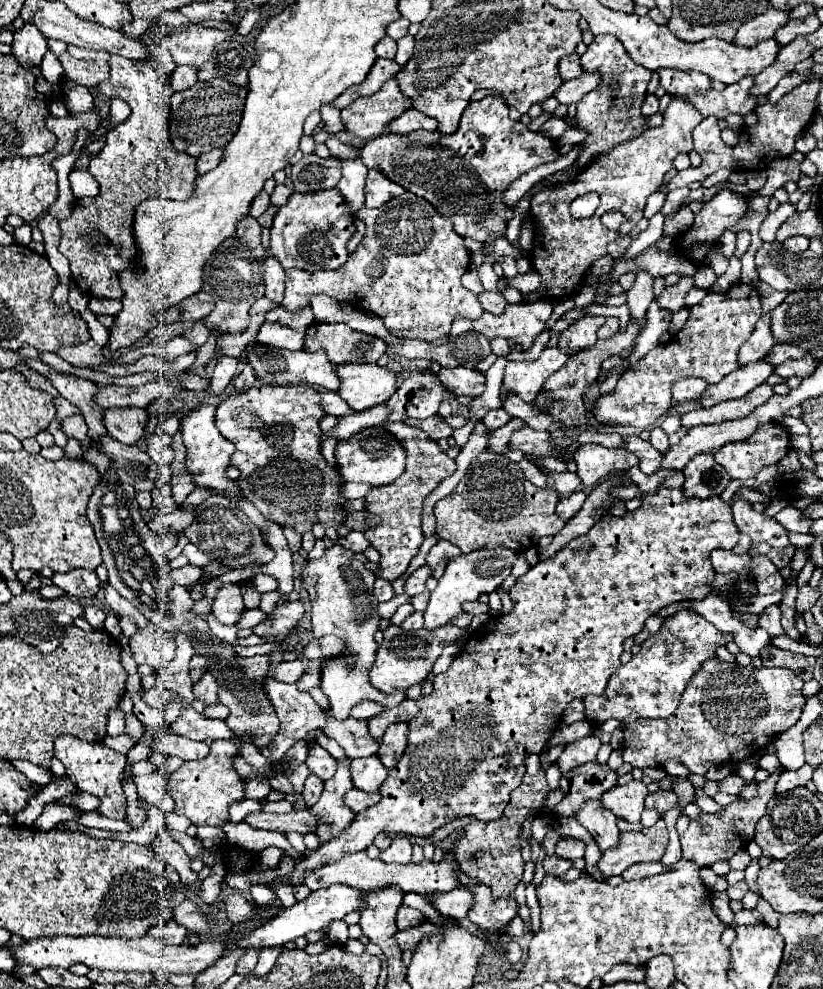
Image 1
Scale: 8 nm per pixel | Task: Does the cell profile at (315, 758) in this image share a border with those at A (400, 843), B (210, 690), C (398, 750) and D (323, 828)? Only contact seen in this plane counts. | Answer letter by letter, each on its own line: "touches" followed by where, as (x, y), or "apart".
A: apart
B: apart
C: apart
D: touches (334, 772)

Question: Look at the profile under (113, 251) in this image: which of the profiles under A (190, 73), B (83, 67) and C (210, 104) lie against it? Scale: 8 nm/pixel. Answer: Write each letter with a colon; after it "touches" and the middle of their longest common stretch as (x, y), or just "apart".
A: touches (170, 81)
B: touches (107, 77)
C: touches (169, 133)

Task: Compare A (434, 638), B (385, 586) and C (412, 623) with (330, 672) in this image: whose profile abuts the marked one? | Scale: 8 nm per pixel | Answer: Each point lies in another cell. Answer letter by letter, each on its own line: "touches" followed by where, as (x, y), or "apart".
A: touches (376, 687)
B: touches (374, 592)
C: apart

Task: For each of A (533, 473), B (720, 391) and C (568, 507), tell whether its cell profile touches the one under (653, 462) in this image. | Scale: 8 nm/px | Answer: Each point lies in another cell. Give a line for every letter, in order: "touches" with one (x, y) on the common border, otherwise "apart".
A: apart
B: apart
C: apart

